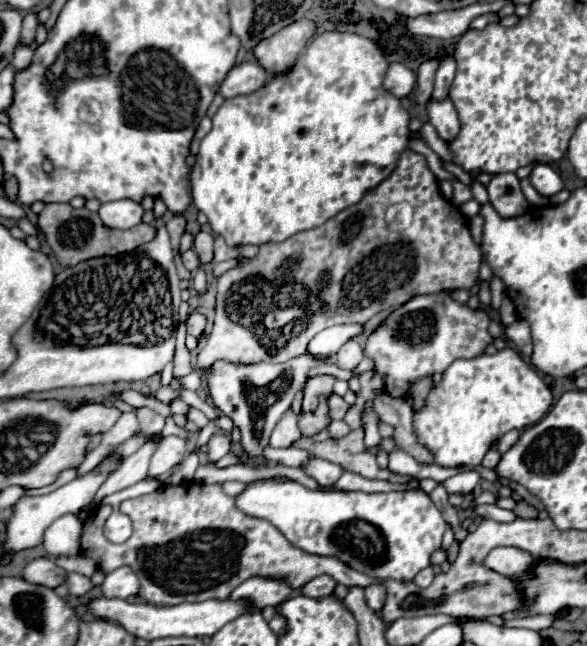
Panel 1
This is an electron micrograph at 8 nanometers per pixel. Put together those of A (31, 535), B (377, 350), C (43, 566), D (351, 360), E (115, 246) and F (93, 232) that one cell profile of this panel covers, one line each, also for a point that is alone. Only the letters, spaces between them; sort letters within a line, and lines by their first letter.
A
B
C
D
E F

